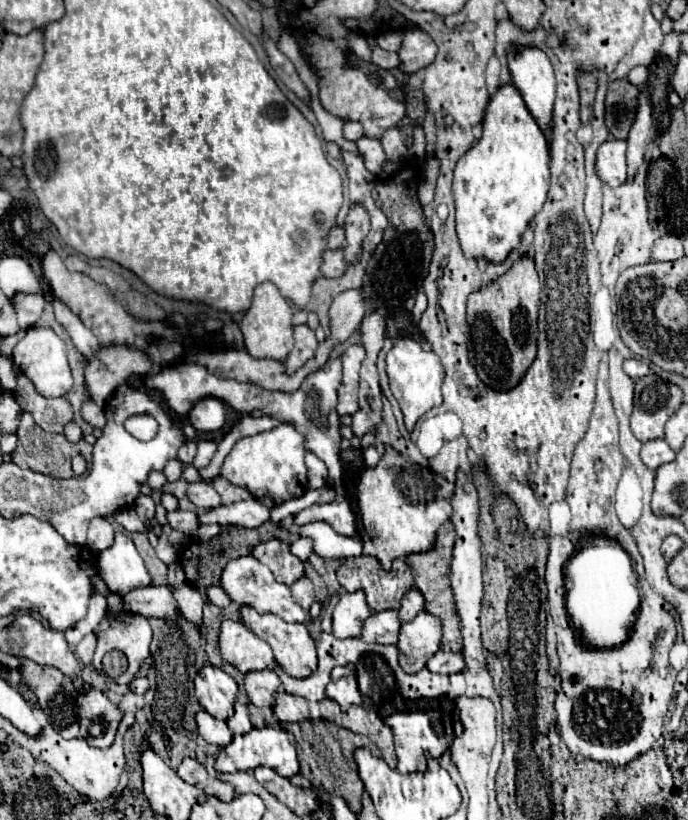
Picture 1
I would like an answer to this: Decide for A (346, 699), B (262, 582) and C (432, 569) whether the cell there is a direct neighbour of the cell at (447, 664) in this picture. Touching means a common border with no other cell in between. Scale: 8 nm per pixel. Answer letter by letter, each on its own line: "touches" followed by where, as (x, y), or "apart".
A: apart
B: apart
C: touches (450, 650)

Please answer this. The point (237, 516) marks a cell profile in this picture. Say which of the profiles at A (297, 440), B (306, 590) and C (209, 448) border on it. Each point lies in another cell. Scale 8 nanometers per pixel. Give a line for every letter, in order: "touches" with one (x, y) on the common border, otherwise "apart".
A: touches (260, 501)
B: apart
C: apart

